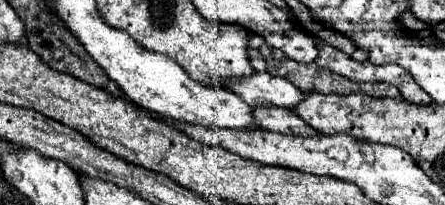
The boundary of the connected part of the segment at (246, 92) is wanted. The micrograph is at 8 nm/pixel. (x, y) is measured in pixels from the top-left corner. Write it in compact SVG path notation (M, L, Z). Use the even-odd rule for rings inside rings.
M254 73L248 79L230 81L230 91L240 95L250 107L284 107L292 109L304 99L304 91L284 77L270 73Z

